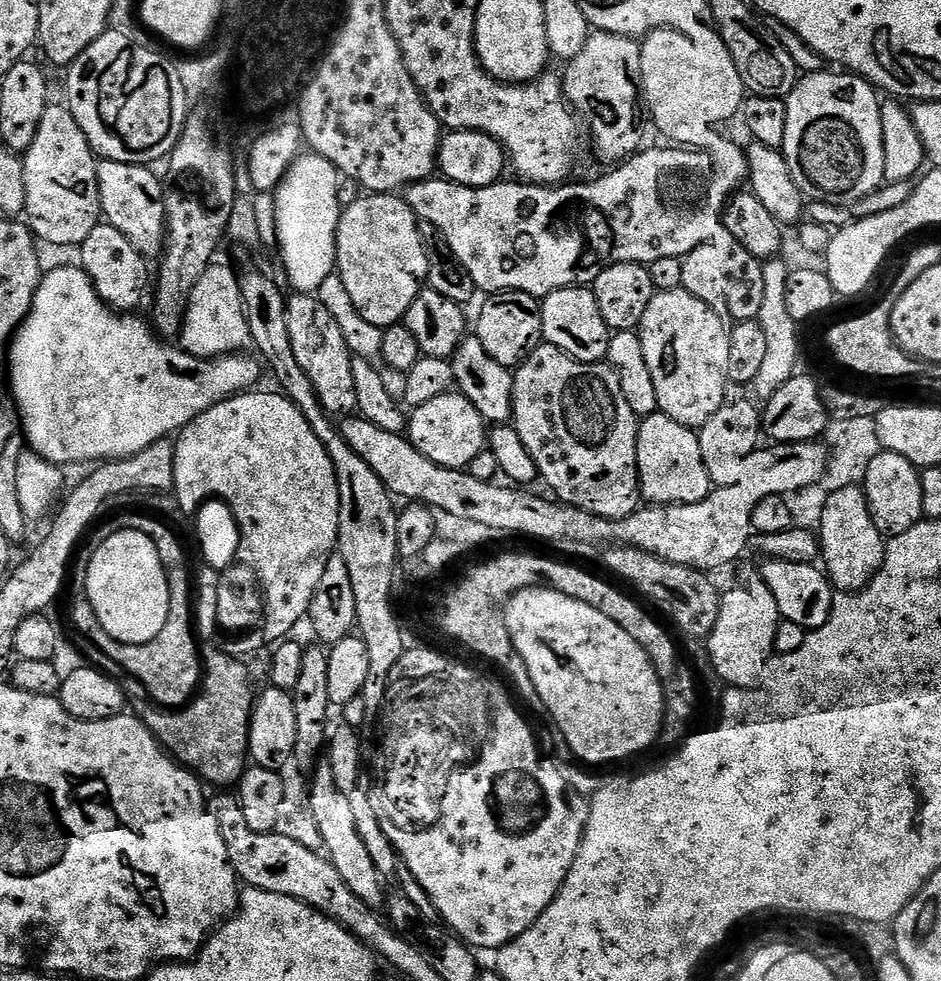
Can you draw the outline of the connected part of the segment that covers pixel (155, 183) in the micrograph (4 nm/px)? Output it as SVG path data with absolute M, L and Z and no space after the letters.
M104 158L97 163L100 206L103 215L134 242L139 252L151 254L161 247L166 236L165 185L146 165L128 162L124 158Z

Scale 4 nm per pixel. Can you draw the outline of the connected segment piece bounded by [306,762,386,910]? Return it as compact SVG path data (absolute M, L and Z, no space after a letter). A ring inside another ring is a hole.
M327 762L316 772L312 780L312 793L306 799L306 806L314 814L314 822L318 822L318 830L322 834L324 852L326 859L342 874L342 882L354 890L354 895L362 898L362 902L373 910L385 907L386 895L384 896L385 881L380 876L378 869L374 866L362 837L358 834L357 823L354 822L353 808L350 806L348 793L343 792L334 780L334 770Z

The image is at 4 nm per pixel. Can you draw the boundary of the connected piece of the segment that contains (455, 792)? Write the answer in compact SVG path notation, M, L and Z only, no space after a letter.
M504 702L501 709L491 715L490 731L487 733L487 740L477 761L473 765L466 766L464 770L456 771L456 776L452 776L452 784L448 784L448 800L444 800L444 820L439 829L429 835L407 837L396 828L384 828L399 859L408 867L410 874L414 874L418 886L422 886L422 890L426 890L426 894L430 894L430 902L434 902L441 921L445 925L448 923L453 928L449 929L465 945L476 950L481 950L480 948L507 949L510 941L517 940L526 930L530 930L530 926L534 926L538 922L540 916L547 911L559 894L560 887L568 878L568 871L574 866L585 830L581 824L576 824L576 820L572 820L568 808L564 808L565 797L560 796L560 780L564 776L565 773L559 767L548 768L548 758L540 756L540 748L536 745L536 736L532 733L531 726L524 721L523 714L510 702Z

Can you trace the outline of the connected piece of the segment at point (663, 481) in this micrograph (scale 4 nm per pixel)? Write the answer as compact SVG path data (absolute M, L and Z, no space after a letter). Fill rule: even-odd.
M663 410L645 415L636 433L640 492L648 502L700 500L714 487L714 478L706 470L700 437L687 423Z

